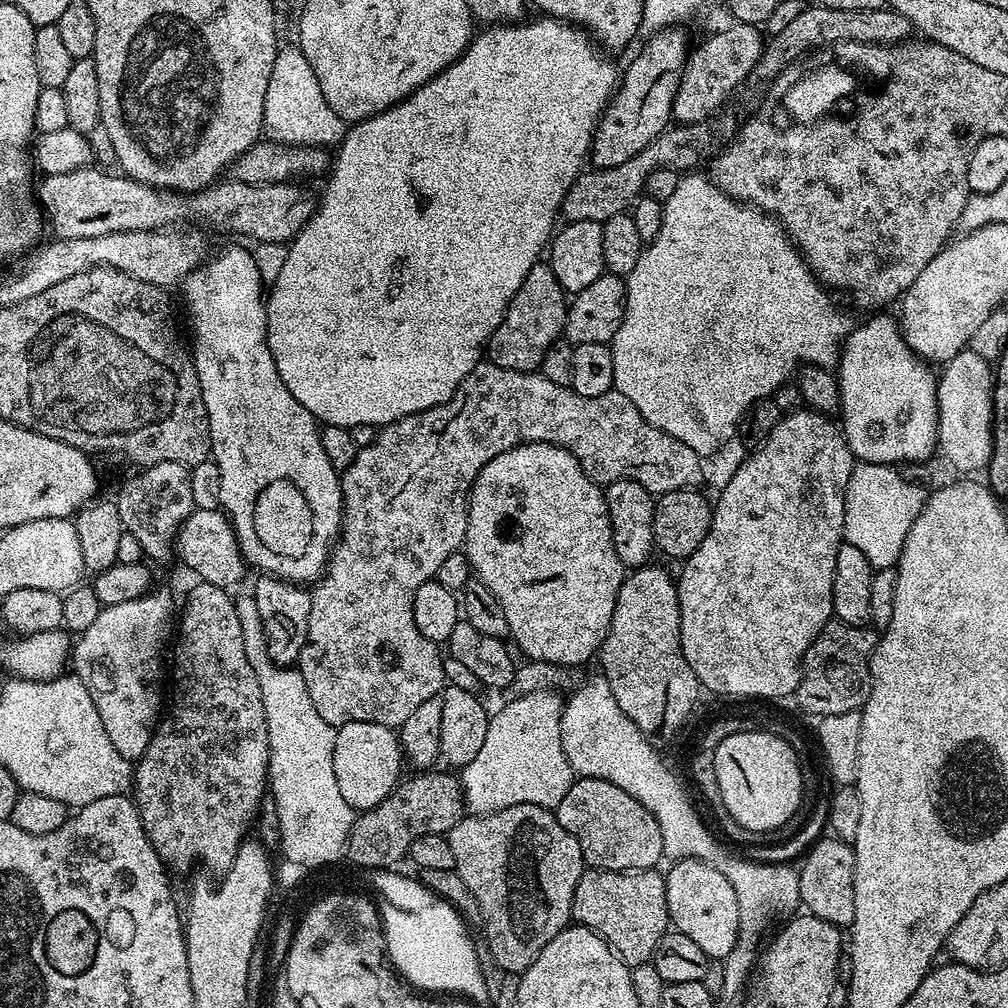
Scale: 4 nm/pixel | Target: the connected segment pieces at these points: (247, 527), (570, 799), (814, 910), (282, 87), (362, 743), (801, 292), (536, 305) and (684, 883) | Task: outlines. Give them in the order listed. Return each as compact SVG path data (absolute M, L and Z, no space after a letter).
M224 248L216 257L205 259L200 267L195 272L189 274L186 279L182 281L182 289L184 288L184 304L188 307L188 320L192 323L192 344L190 340L190 351L192 354L192 361L196 367L198 374L198 382L202 386L202 402L206 406L206 414L208 415L208 425L210 426L210 438L212 439L212 451L210 453L211 459L216 459L216 472L220 475L220 503L219 507L222 509L224 515L228 517L229 524L232 525L233 530L236 532L237 542L240 544L241 554L244 556L245 561L254 569L257 568L257 573L267 574L270 576L277 576L279 580L290 580L293 584L301 586L311 585L313 582L320 579L325 575L328 567L328 557L332 555L332 549L340 535L340 525L344 522L344 499L342 498L342 490L340 489L341 473L338 471L335 464L332 463L330 457L326 454L326 450L322 444L320 437L320 428L316 417L310 414L310 410L306 410L306 406L302 406L302 402L298 402L298 398L294 398L294 394L290 394L290 390L286 390L286 382L282 382L282 378L278 374L278 370L274 366L274 358L270 354L270 346L268 345L268 309L266 307L266 284L265 281L260 279L260 271L256 265L256 257L251 251L248 252L244 248Z
M589 776L573 779L570 790L566 790L566 798L558 802L554 811L562 827L570 830L574 838L578 838L582 846L584 863L588 868L604 868L607 872L642 872L646 868L656 868L659 860L665 859L662 830L658 830L654 814L650 814L650 810L646 810L642 802L630 798L626 790L618 790L614 782Z
M828 834L816 840L803 857L804 865L799 865L800 904L811 915L826 922L836 924L841 930L854 922L854 870L856 854L853 845L847 840L837 840Z
M281 47L274 58L274 70L270 70L270 82L266 86L264 99L264 132L269 141L281 146L303 146L324 148L339 145L344 139L346 122L326 102L310 62L300 52L299 47Z
M350 722L336 729L333 766L338 790L354 810L367 810L378 806L396 788L402 779L400 771L406 768L406 757L400 747L400 737L393 729L374 722Z
M700 174L681 175L674 194L663 201L662 226L656 237L647 241L644 253L638 258L638 266L634 266L634 270L626 278L624 317L610 347L614 358L615 391L630 398L630 402L638 406L638 414L642 414L642 418L646 418L650 426L662 430L667 436L686 442L690 450L694 450L701 458L708 458L711 452L718 451L731 436L737 435L744 415L758 401L775 397L776 391L787 385L801 366L835 369L844 339L850 331L850 323L840 313L839 306L832 301L833 293L816 279L807 260L801 256L800 249L788 239L787 232L776 217L726 195L707 175L696 175Z
M537 262L526 274L518 294L514 294L498 330L488 339L487 359L506 370L537 371L546 350L563 337L568 305L564 287L554 278L551 263Z
M677 860L672 869L664 876L666 886L666 906L671 927L677 932L686 934L708 956L709 961L723 962L726 954L736 948L740 937L740 911L738 898L734 894L734 886L714 866L703 864L701 860Z

